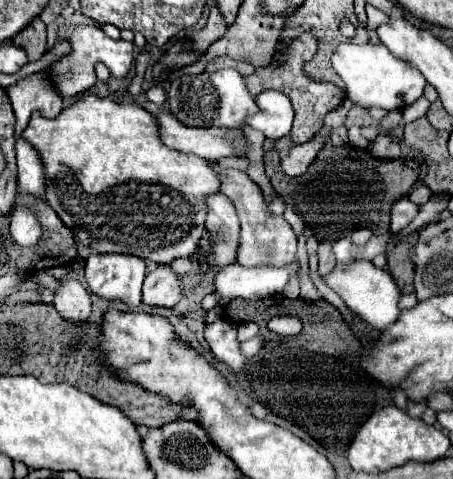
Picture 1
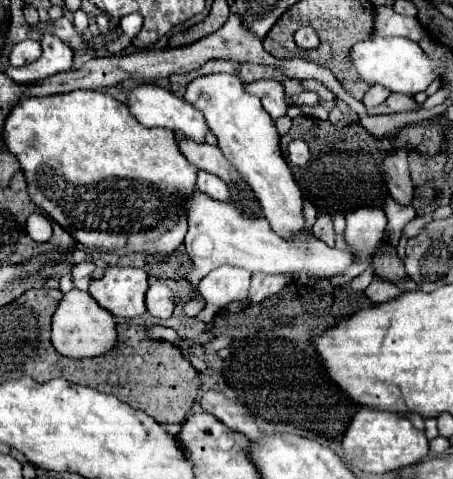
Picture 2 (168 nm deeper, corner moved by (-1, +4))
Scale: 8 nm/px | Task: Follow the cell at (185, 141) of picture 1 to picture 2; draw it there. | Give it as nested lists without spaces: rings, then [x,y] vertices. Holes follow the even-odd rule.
[[[139,84],[135,88],[129,90],[127,94],[129,100],[129,110],[131,114],[147,128],[153,126],[161,126],[161,128],[169,128],[169,130],[181,130],[187,138],[193,138],[195,142],[205,142],[205,134],[207,134],[207,124],[205,118],[199,110],[195,110],[191,104],[187,104],[183,98],[175,96],[171,90],[161,88],[157,84]]]

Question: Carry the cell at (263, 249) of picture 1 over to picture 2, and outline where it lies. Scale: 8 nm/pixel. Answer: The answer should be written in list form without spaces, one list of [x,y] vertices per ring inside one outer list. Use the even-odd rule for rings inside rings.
[[[175,132],[175,138],[177,138],[177,144],[179,144],[179,140],[181,140],[179,150],[181,150],[181,154],[183,154],[191,164],[195,164],[195,166],[201,168],[201,170],[213,172],[215,176],[219,176],[219,178],[225,180],[225,182],[237,180],[235,168],[231,168],[229,160],[221,154],[219,146],[199,144],[199,142],[195,142],[195,140],[187,140],[187,136],[179,136],[179,132]]]

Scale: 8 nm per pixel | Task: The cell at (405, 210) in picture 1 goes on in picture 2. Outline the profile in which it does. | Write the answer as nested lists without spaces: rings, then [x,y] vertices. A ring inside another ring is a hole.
[[[407,148],[393,150],[389,156],[385,156],[383,172],[385,172],[385,182],[391,196],[399,204],[411,204],[415,190],[409,174],[409,164],[407,164]]]

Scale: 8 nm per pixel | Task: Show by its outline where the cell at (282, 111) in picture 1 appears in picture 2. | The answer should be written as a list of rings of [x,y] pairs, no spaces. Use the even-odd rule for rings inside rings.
[[[257,80],[255,84],[247,84],[245,90],[249,94],[255,94],[261,98],[263,108],[269,112],[269,116],[273,120],[285,116],[287,112],[287,104],[285,104],[285,94],[283,94],[283,86],[277,80]]]

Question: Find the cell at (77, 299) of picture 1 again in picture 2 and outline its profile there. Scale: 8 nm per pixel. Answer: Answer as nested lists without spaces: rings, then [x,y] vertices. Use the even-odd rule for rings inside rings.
[[[71,290],[63,296],[59,308],[53,314],[53,346],[59,354],[69,358],[95,358],[117,348],[117,322],[103,310],[87,292]]]

